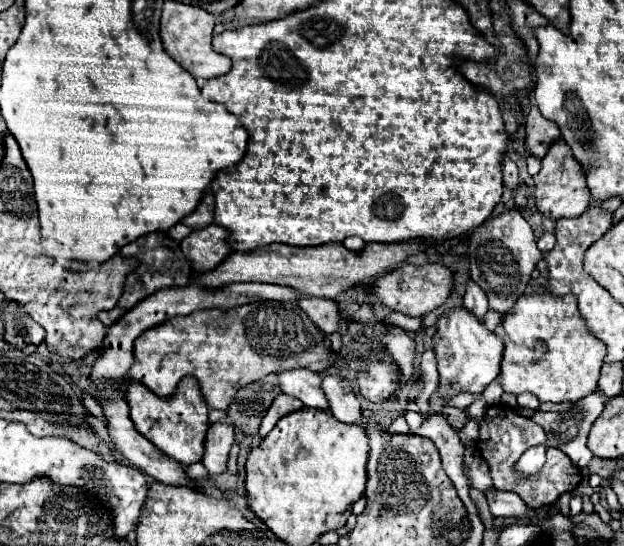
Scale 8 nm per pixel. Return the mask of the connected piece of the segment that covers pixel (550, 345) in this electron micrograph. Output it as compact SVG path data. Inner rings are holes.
M523 294L503 316L495 332L505 344L497 378L503 392L531 392L541 402L575 402L597 390L605 344L587 330L573 294Z

